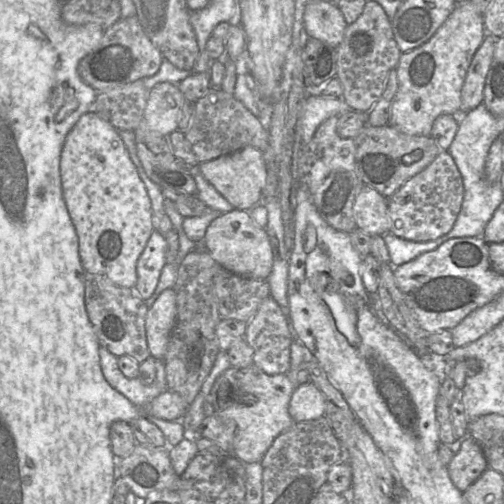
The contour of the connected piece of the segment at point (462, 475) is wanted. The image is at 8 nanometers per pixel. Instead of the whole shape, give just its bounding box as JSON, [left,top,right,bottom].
[447,435,488,492]

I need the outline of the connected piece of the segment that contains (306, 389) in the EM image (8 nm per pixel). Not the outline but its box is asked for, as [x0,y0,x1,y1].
[289,381,325,422]

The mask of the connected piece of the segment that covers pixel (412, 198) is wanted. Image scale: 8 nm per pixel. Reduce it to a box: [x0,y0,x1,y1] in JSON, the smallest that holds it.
[388,151,464,242]

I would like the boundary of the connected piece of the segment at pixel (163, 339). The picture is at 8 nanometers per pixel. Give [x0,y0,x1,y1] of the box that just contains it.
[145,288,176,360]

